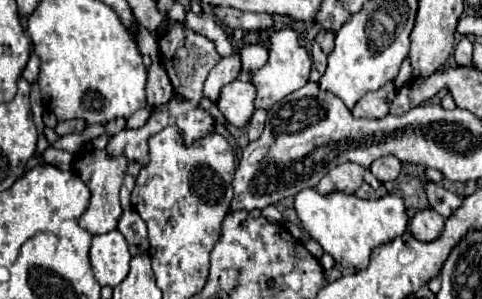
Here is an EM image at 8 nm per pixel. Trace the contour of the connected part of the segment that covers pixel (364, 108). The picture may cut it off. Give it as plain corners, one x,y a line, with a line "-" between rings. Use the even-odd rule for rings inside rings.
388,82
380,90
368,92
354,108
352,114
356,118
384,118
388,114
388,104
396,94
394,82

